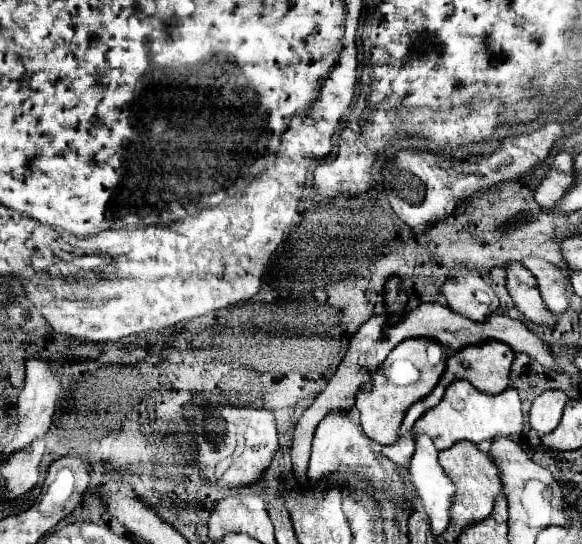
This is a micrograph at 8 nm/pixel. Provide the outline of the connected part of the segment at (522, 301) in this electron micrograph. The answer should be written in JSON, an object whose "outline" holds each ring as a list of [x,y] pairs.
{"outline":[[[522,285],[522,287],[508,287],[508,293],[516,305],[516,309],[532,323],[538,323],[538,325],[548,325],[548,327],[554,327],[556,325],[556,315],[548,313],[544,303],[540,303],[540,293],[536,293],[536,287],[530,285]]]}

